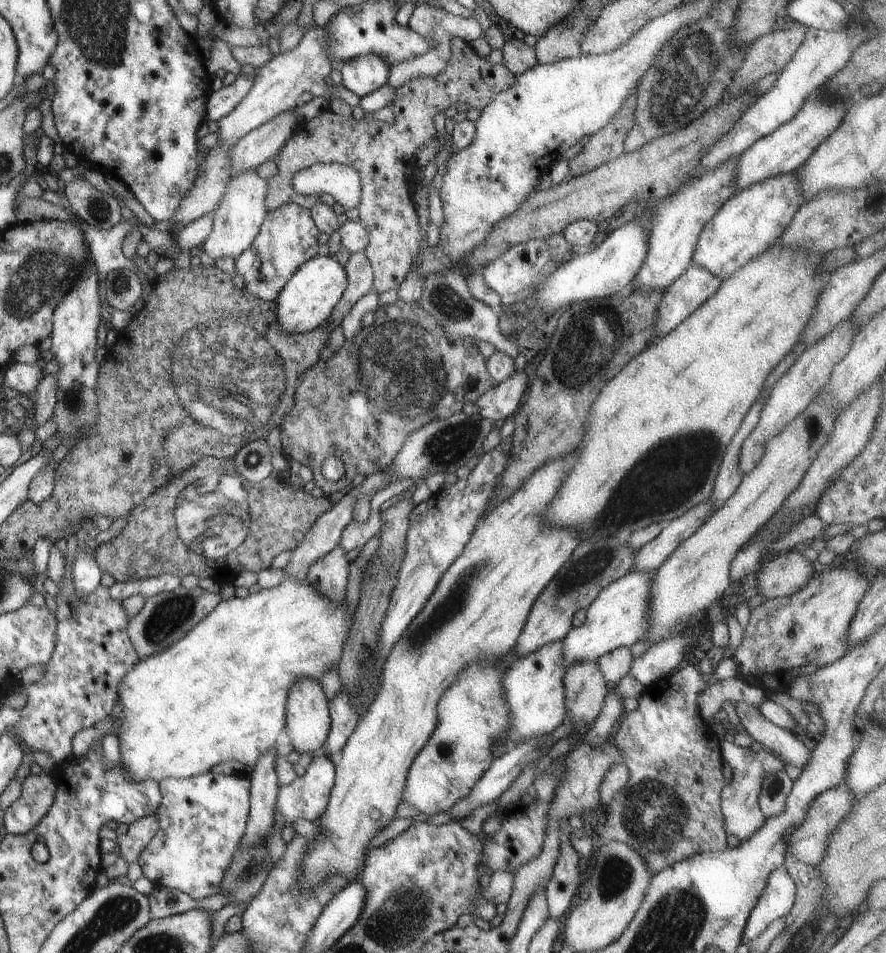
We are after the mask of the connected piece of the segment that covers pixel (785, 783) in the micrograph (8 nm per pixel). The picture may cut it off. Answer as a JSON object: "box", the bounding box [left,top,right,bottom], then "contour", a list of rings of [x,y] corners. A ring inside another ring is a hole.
{"box":[759,771,794,818],"contour":[[[786,771],[768,773],[763,780],[759,805],[767,818],[778,816],[787,807],[786,799],[792,790],[794,781]]]}

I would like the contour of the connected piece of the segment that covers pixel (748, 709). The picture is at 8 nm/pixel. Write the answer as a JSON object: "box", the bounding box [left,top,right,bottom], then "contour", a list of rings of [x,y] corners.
{"box":[734,701,811,770],"contour":[[[738,701],[734,704],[744,732],[778,755],[785,764],[793,764],[803,770],[810,760],[811,751],[802,743],[796,731],[774,725],[760,713],[756,705]]]}

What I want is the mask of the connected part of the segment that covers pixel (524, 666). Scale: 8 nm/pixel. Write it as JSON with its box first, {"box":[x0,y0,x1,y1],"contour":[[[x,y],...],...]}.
{"box":[503,640,566,747],"contour":[[[563,640],[550,641],[529,655],[515,658],[506,668],[503,691],[509,706],[511,723],[509,733],[504,738],[510,747],[544,733],[550,734],[566,719]]]}

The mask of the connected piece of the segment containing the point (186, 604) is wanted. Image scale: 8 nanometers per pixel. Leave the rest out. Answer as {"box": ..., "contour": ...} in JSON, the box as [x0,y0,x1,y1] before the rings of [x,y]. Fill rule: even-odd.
{"box":[127,584,222,659],"contour":[[[181,584],[174,590],[162,591],[148,597],[142,609],[130,618],[127,629],[140,659],[151,657],[178,642],[195,624],[214,610],[222,601],[220,593],[212,593],[201,587],[188,590]]]}

